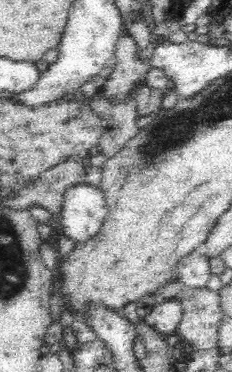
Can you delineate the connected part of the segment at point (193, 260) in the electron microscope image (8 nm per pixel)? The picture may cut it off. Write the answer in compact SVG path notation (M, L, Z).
M201 250L188 254L179 261L174 279L183 287L192 289L206 288L212 272L209 260L203 256Z

